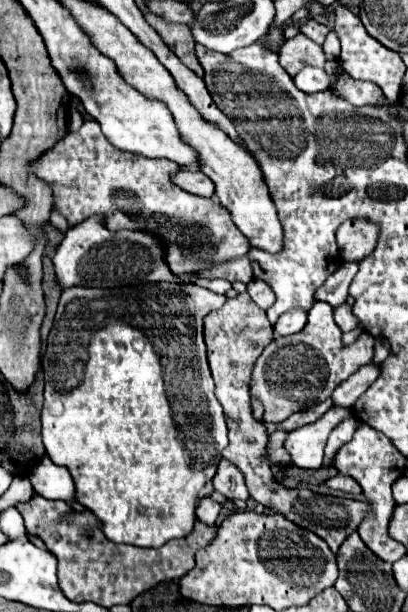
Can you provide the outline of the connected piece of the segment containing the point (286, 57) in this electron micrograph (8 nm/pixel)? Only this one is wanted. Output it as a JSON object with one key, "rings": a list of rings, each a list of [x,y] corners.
{"rings":[[[305,34],[295,36],[293,40],[285,40],[283,48],[279,50],[279,64],[295,76],[303,66],[325,66],[325,54],[319,44],[309,40]]]}

